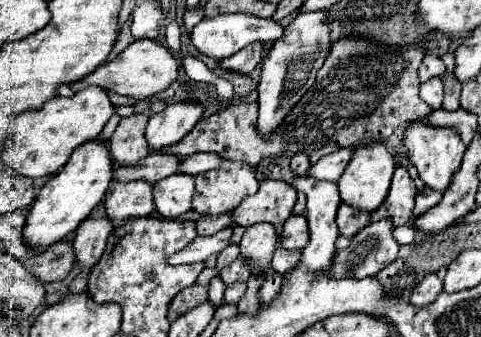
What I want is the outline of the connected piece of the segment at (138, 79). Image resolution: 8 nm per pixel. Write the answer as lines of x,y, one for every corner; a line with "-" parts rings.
141,39
141,41
131,43
115,59
111,59
111,61
103,63
101,67
97,67
85,79
71,83
71,89
77,93
77,91
85,89
87,85
99,85
99,87
115,91
117,95
125,95
125,97
131,97
131,99
147,99
147,97
167,89
175,81
177,71
179,71
179,61
175,59
175,55
169,49
165,49
157,41

